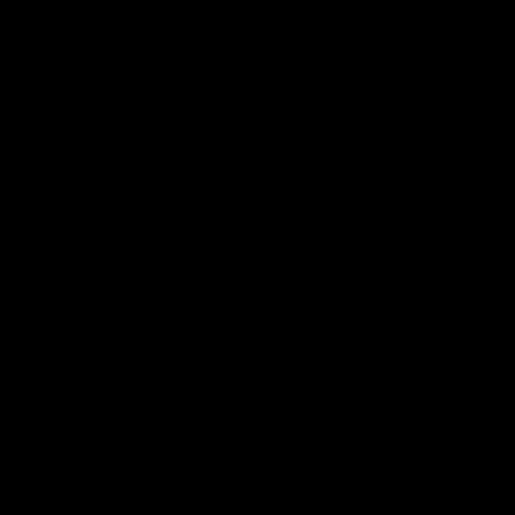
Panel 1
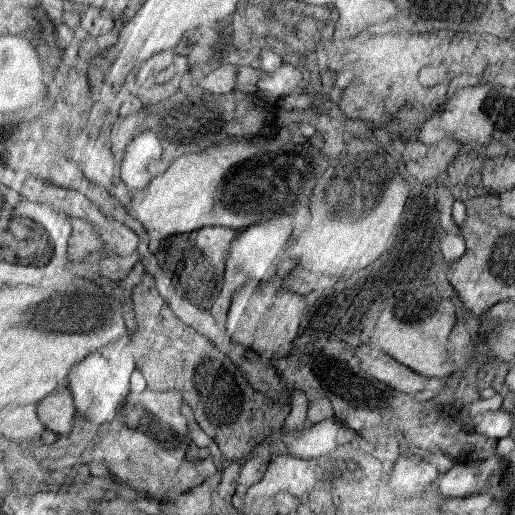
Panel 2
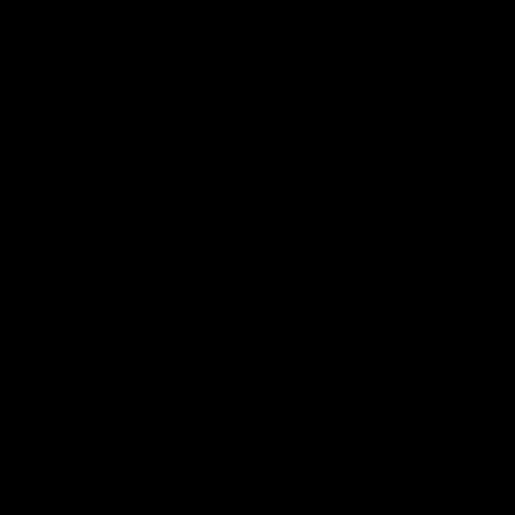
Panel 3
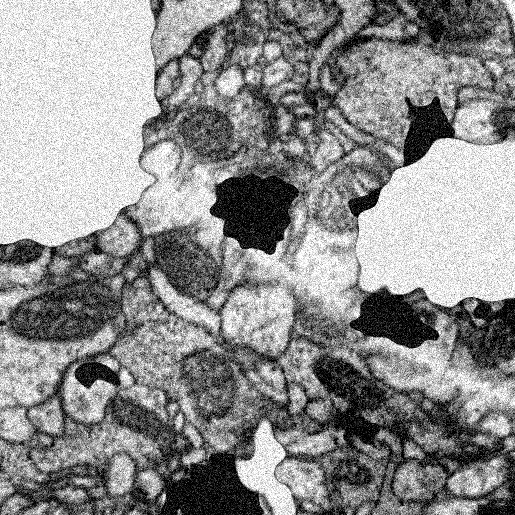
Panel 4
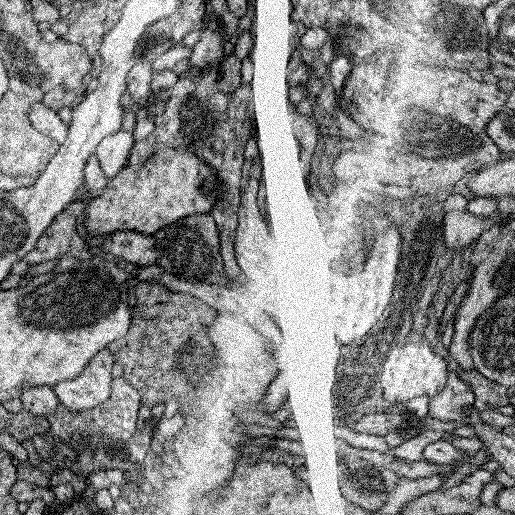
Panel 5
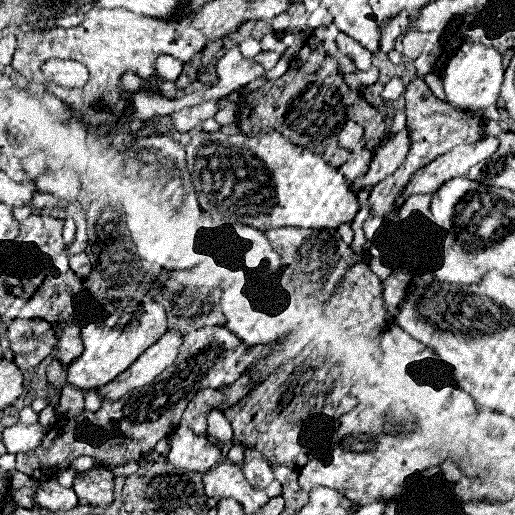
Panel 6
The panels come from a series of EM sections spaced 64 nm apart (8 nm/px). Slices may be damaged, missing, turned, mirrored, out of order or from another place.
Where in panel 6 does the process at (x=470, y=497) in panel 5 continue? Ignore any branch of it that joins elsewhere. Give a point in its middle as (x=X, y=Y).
(x=98, y=486)

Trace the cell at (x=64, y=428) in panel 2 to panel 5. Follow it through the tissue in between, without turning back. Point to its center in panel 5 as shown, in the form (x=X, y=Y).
(x=38, y=401)

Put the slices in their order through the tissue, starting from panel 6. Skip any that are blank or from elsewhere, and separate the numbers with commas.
6, 2, 4, 5

